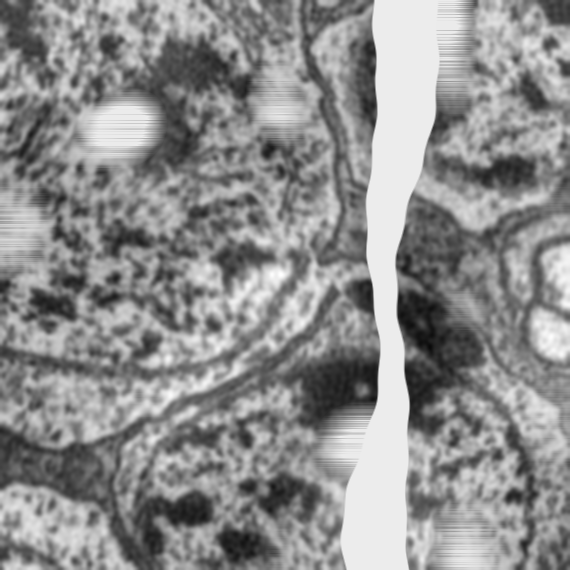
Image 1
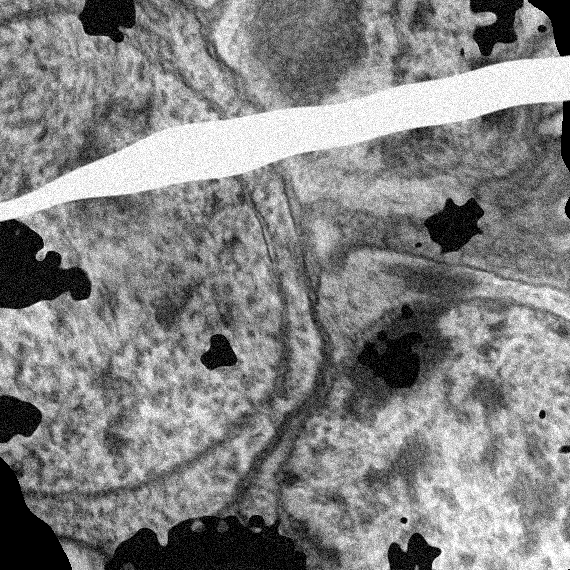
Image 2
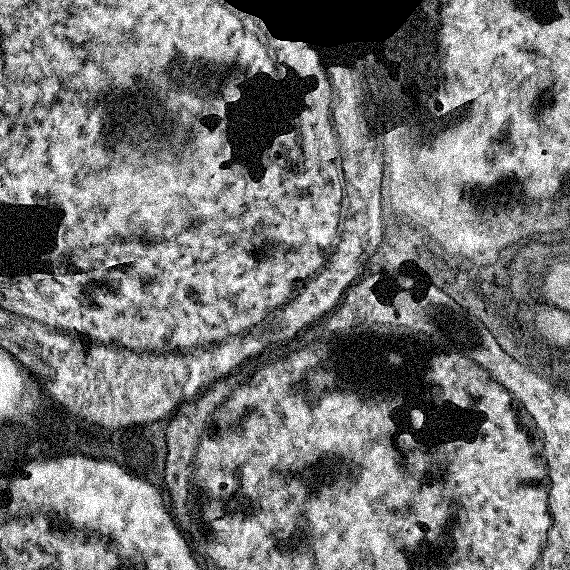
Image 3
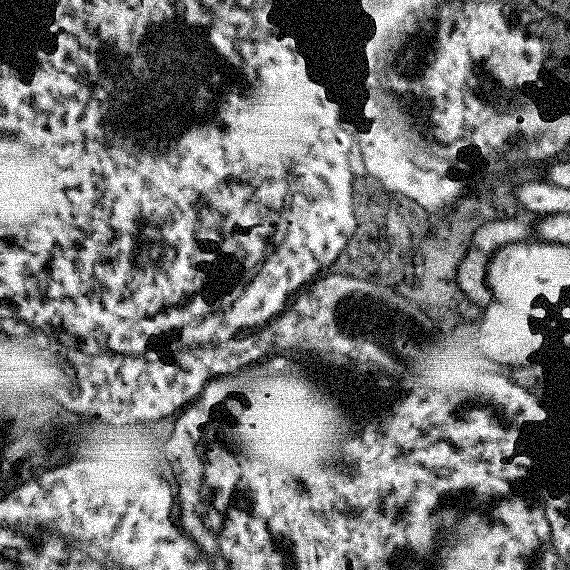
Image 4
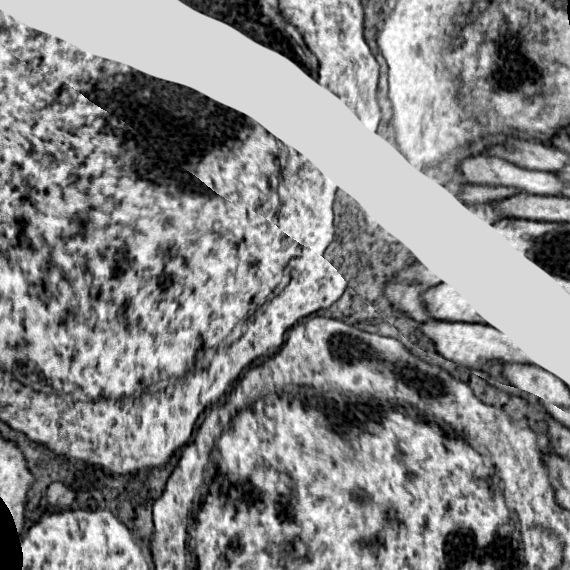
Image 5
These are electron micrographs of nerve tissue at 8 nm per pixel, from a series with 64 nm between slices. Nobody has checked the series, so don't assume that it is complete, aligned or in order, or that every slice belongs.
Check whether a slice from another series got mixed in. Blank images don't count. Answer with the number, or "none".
none

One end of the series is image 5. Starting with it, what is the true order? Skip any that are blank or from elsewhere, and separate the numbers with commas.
5, 4, 1, 3, 2

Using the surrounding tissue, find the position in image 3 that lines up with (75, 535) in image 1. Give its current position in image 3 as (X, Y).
(133, 517)

